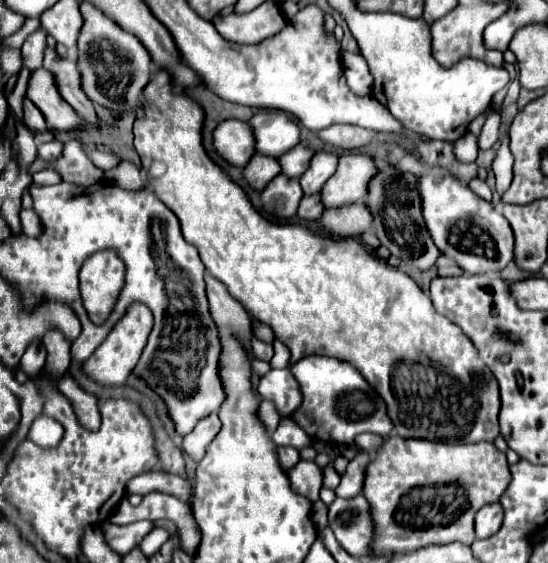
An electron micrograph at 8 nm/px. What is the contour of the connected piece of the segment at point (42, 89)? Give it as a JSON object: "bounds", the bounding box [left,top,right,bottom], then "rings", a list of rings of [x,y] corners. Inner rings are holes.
{"bounds":[27,69,85,131],"rings":[[[35,69],[27,87],[27,97],[41,109],[49,127],[57,131],[83,131],[85,123],[77,111],[61,97],[55,77],[47,69]]]}

